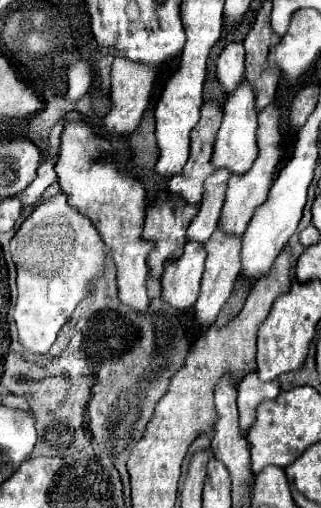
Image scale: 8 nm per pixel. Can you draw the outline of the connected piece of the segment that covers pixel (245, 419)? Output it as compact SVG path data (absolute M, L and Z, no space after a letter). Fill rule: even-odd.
M257 374L245 376L237 386L237 408L239 408L239 428L241 436L247 436L251 424L255 422L257 406L263 400L273 400L279 394L279 384L273 382L261 382Z

